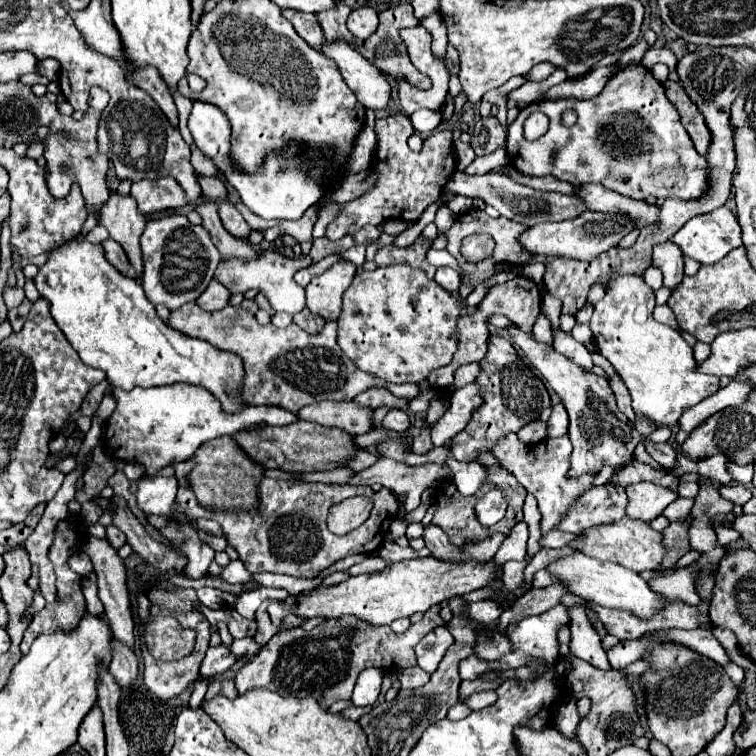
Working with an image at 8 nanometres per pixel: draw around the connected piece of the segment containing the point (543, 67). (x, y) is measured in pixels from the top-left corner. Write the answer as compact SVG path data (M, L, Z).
M541 63L541 65L535 65L535 67L525 75L525 79L527 79L527 81L543 81L543 79L547 79L553 71L555 71L555 67L551 67L551 63Z

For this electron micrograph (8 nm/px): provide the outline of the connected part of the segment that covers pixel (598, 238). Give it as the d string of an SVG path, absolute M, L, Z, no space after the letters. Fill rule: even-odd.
M585 211L575 219L565 219L559 223L539 223L525 233L521 233L521 245L537 255L547 257L569 257L569 259L593 259L595 255L615 247L627 233L635 229L635 221L619 213L593 213Z

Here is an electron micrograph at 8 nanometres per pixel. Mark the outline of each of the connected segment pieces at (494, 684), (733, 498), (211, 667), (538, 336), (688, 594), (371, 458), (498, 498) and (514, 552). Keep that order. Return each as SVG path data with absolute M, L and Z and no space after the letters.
M479 679L479 681L461 681L459 697L461 697L461 701L465 701L473 693L487 691L487 689L497 689L501 683L503 683L503 679L495 679L495 681L483 681L483 679Z
M735 483L735 485L721 485L719 489L719 495L731 503L737 503L737 505L743 505L747 499L751 499L751 491L741 485L741 483Z
M223 643L217 647L209 647L205 661L201 665L201 675L205 675L207 679L213 675L221 675L221 673L229 671L235 663L237 663L237 655L233 655L229 651L229 647L225 647Z
M543 313L539 315L539 319L537 319L535 327L533 327L533 337L535 337L535 341L541 341L541 343L551 343L551 339L553 339L551 323Z
M695 565L695 569L675 569L673 573L667 575L659 575L653 577L651 581L651 591L659 591L659 595L667 595L667 599L671 601L685 601L689 605L699 605L701 597L699 593L695 593L695 581L699 575L699 567Z
M359 450L347 463L346 466L350 467L355 472L362 471L377 462L379 457L376 454L367 452L366 450Z
M493 489L493 491L485 493L483 499L477 501L475 513L483 527L491 527L505 516L507 506L505 493L501 489Z
M517 523L517 527L513 527L511 535L507 535L507 539L503 541L503 545L499 547L499 551L495 553L493 561L495 561L495 579L497 581L502 578L503 565L511 559L515 561L523 561L525 559L525 545L527 545L527 523Z

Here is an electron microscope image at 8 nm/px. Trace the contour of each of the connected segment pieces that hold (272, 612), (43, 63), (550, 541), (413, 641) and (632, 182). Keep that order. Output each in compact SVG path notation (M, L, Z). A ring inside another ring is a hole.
M269 601L269 605L267 605L265 611L267 611L267 615L269 615L269 619L271 619L273 625L279 625L281 619L285 617L285 607L281 607L279 601Z
M51 58L40 60L38 63L37 73L45 75L50 81L54 81L58 78L61 71L60 63Z
M549 531L545 537L539 539L539 545L541 547L547 547L547 549L559 549L559 547L565 547L571 539L575 539L573 533L563 533L563 531Z
M435 605L425 617L411 625L405 633L393 633L389 627L373 627L355 617L329 619L315 627L313 631L301 631L299 627L277 633L253 661L243 665L237 675L237 691L245 693L253 687L263 687L277 691L279 695L293 697L315 697L323 707L333 705L339 699L351 699L355 681L359 673L367 667L401 671L405 667L417 665L415 645L435 627L445 625L439 617L441 607Z
M627 65L619 67L621 71L613 75L611 83L605 85L603 93L587 99L587 101L575 101L575 99L565 99L565 101L539 101L529 107L519 111L519 117L513 121L509 127L509 137L507 137L507 155L509 161L513 163L515 169L541 177L541 175L553 175L559 181L567 181L573 185L579 183L601 183L611 191L617 191L621 195L627 195L631 199L647 199L647 197L657 197L657 199L681 199L681 201L691 201L703 197L703 193L709 187L709 173L711 165L703 155L699 155L691 143L691 137L683 129L679 121L679 113L671 105L671 101L665 97L663 85L651 75L649 69L643 65ZM567 109L575 109L577 113L577 123L573 127L565 127L561 123L563 113ZM541 111L549 117L549 131L535 139L527 141L523 135L523 123L525 119Z

